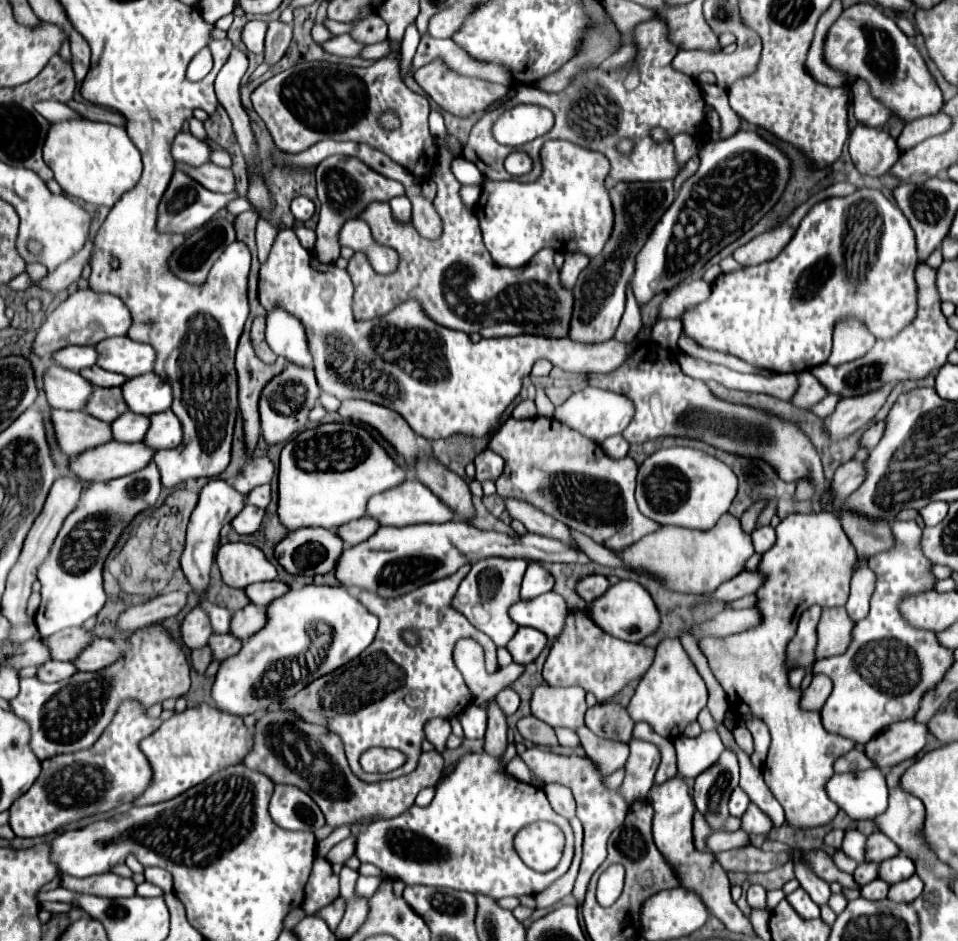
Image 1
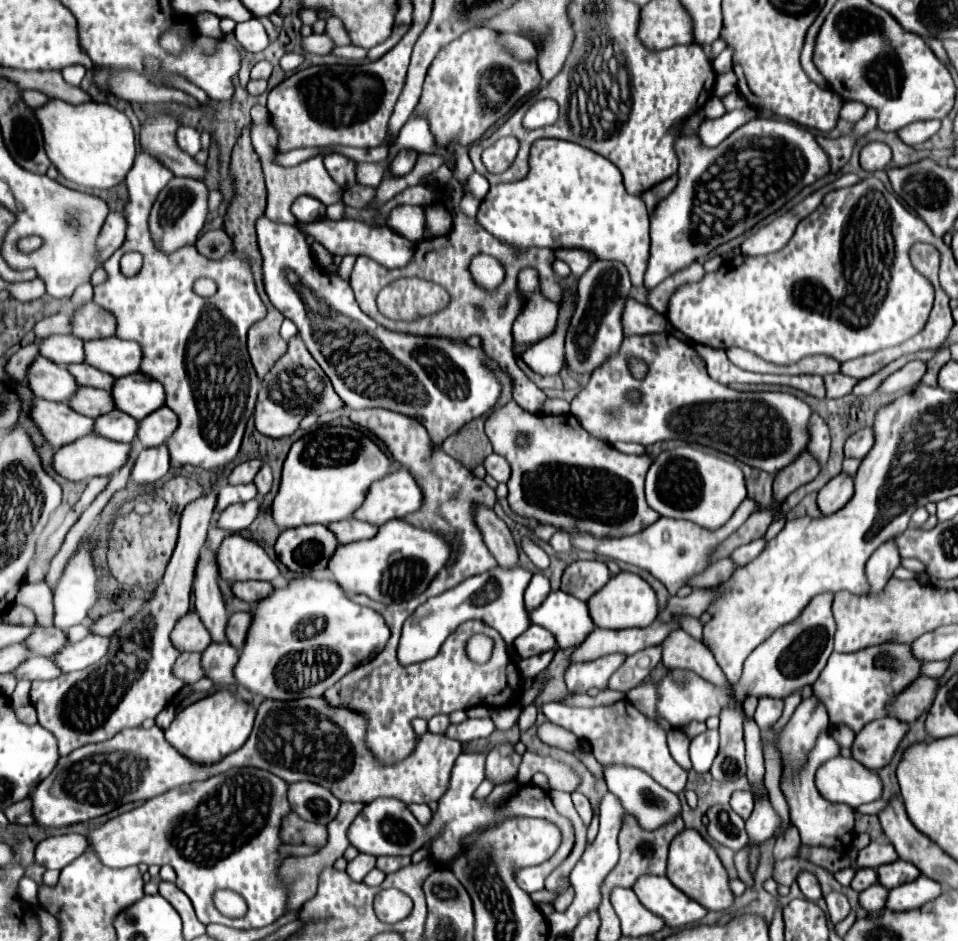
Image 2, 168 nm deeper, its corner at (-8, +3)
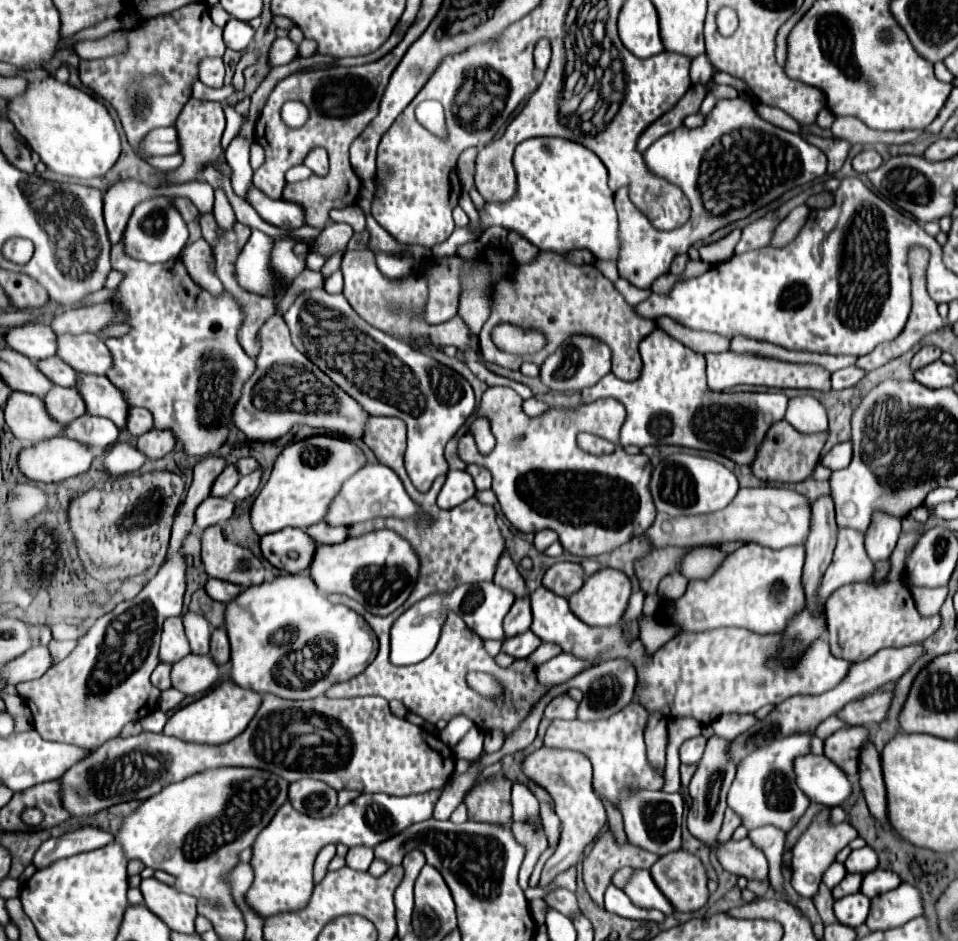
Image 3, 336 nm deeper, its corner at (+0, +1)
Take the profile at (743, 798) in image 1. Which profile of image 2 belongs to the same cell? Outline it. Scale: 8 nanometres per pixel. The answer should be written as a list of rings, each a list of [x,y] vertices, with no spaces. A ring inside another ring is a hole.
[[[734,792],[732,800],[730,800],[730,806],[732,810],[742,816],[744,820],[748,820],[748,816],[752,814],[754,810],[754,800],[752,800],[752,794],[750,792]]]

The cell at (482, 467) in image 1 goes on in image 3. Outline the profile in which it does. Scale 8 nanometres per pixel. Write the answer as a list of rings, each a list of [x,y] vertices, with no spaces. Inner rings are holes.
[[[470,464],[466,470],[472,474],[474,484],[476,484],[478,490],[486,490],[486,488],[492,486],[492,474],[488,472],[488,468],[478,466],[478,464]]]

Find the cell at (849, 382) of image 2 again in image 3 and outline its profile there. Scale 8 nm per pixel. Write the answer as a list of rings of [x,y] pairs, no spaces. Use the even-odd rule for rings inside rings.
[[[848,366],[844,370],[838,370],[836,374],[832,374],[832,390],[850,388],[850,386],[858,384],[864,376],[866,376],[866,372],[856,370],[856,366]]]

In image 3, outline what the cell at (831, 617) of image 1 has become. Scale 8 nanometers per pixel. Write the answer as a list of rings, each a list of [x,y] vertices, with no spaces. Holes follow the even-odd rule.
[[[900,534],[896,550],[892,552],[892,570],[888,574],[888,582],[884,586],[868,586],[868,584],[846,584],[838,588],[826,602],[827,630],[832,654],[844,658],[848,662],[860,662],[870,658],[882,648],[890,646],[908,646],[912,642],[922,642],[930,638],[942,624],[942,616],[922,616],[908,594],[906,584],[902,582],[902,566],[904,554],[908,554],[908,546],[916,542],[920,534]]]

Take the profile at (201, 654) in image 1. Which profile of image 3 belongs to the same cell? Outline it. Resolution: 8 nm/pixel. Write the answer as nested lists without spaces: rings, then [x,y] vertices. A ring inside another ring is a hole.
[[[166,662],[158,664],[156,670],[152,672],[152,678],[150,678],[152,684],[154,684],[156,688],[160,688],[160,690],[168,690],[168,688],[172,688],[170,672],[172,672],[172,664],[166,664]]]

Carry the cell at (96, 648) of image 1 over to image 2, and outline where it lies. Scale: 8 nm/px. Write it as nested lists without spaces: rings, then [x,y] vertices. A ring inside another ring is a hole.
[[[86,636],[82,642],[76,642],[76,644],[68,644],[64,646],[64,650],[60,650],[54,660],[56,660],[56,666],[62,670],[62,672],[74,672],[74,670],[84,670],[88,668],[90,664],[98,662],[106,650],[108,650],[108,638],[104,636]]]

